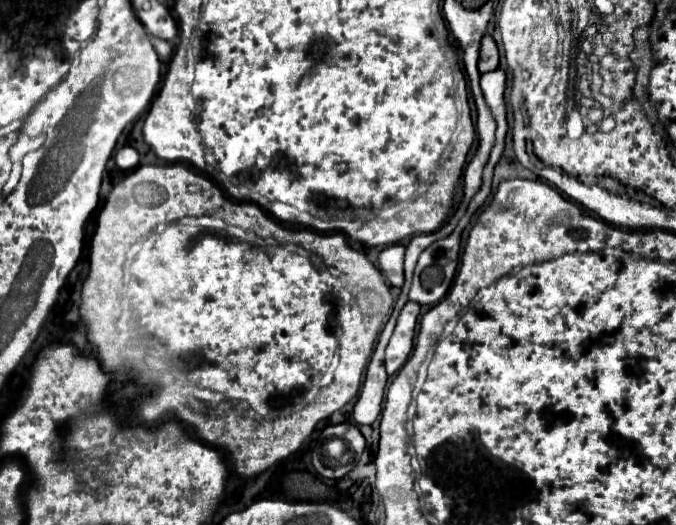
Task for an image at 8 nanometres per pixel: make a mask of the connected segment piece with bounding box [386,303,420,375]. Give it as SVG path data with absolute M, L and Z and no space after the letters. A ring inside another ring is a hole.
M406 303L404 309L400 311L394 335L386 347L386 371L388 375L394 375L408 359L414 343L414 331L416 331L416 321L420 315L420 305Z

